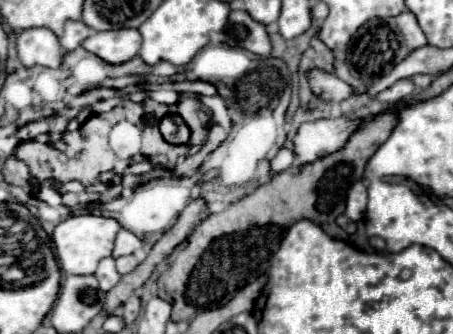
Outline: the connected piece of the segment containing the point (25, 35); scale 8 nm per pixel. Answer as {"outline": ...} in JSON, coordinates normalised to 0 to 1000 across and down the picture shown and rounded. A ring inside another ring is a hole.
{"outline":[[[62,84],[40,102],[35,120],[40,168],[53,198],[106,198],[132,204],[137,192],[137,138],[110,84]]]}

